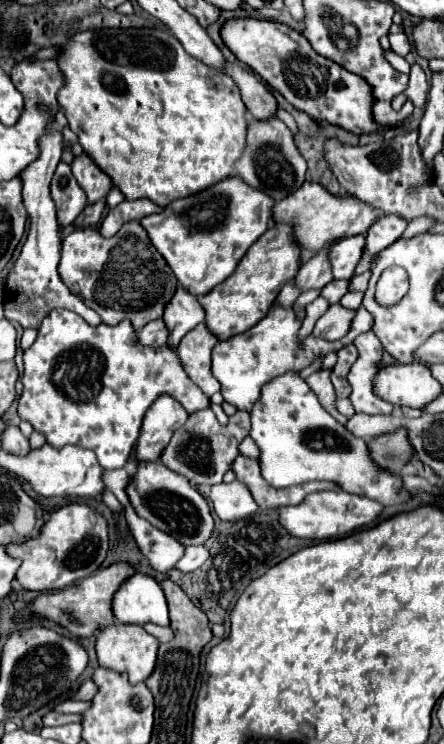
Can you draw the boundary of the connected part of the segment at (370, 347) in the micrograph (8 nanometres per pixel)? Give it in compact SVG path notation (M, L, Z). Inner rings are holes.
M364 332L354 340L354 346L358 350L358 360L348 374L354 410L366 414L392 414L392 404L374 394L374 376L382 368L384 354L380 340L374 336L374 332Z

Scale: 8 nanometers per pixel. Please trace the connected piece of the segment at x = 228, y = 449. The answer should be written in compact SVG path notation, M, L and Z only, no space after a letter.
M208 408L198 410L188 416L186 424L180 430L174 432L160 460L166 468L186 476L194 486L214 486L220 484L226 470L230 470L234 458L238 456L238 444L248 436L248 432L250 432L250 414L246 410L238 410L234 416L230 416L226 426L222 426L214 418L214 414L208 414Z

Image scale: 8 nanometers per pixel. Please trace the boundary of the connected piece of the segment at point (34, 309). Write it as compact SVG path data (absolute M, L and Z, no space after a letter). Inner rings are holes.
M52 120L46 134L40 138L40 156L20 172L20 178L24 182L24 206L30 216L30 232L4 284L4 316L10 322L18 322L22 328L38 328L42 324L42 318L54 308L72 310L92 326L98 326L102 322L100 316L96 316L96 312L92 312L78 296L74 296L58 276L62 244L58 234L54 200L50 198L50 180L60 162L62 148L62 132L54 126Z

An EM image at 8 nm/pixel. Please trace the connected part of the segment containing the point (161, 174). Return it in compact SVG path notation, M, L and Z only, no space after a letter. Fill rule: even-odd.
M102 28L102 30L78 32L70 36L66 44L60 46L58 66L64 76L64 86L58 90L56 98L68 118L68 126L78 136L78 144L84 148L84 152L100 166L100 170L104 170L112 178L114 186L120 188L120 192L124 192L128 200L148 198L154 204L166 208L172 200L190 196L192 192L200 192L216 184L218 180L222 180L222 176L234 174L234 162L236 162L236 156L240 156L244 148L244 136L248 128L248 112L240 98L240 90L236 88L236 84L232 82L228 74L220 72L218 68L210 68L204 62L196 60L194 56L186 54L180 40L176 40L176 36L172 36L170 30L166 28Z

